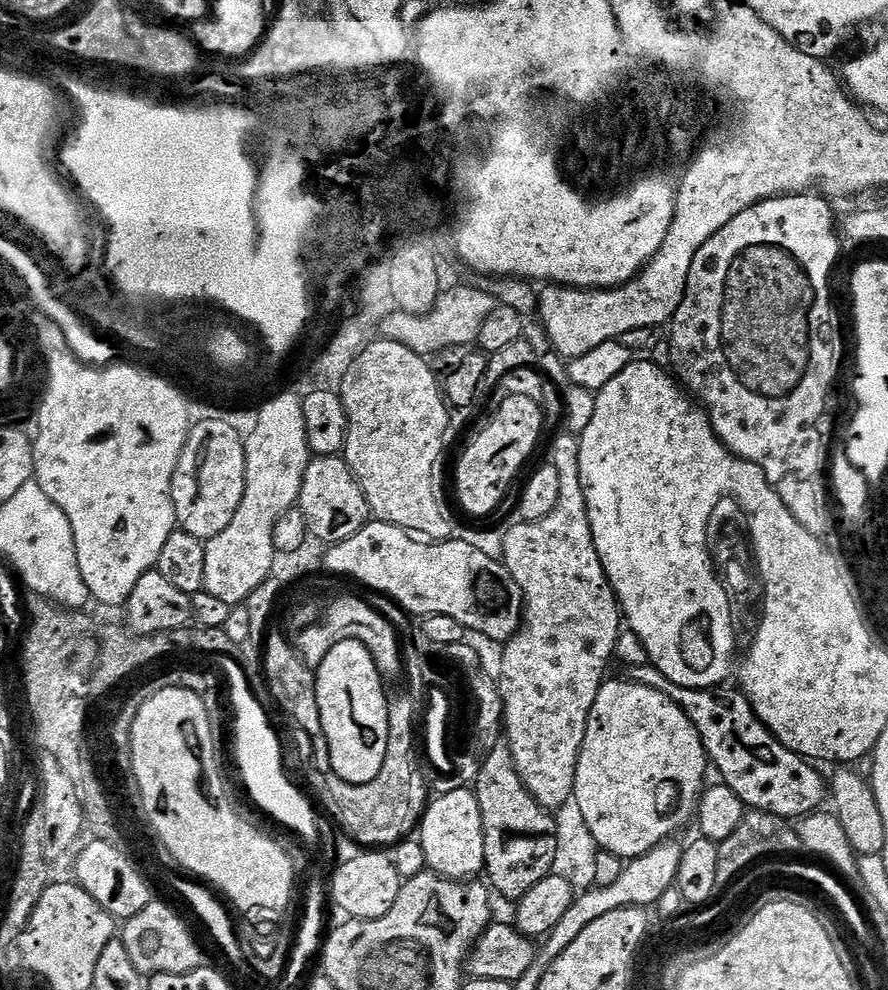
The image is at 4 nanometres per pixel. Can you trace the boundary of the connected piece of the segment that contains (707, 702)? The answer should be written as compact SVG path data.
M646 663L640 667L629 667L626 672L627 679L633 680L635 684L650 686L654 690L664 692L679 706L694 722L698 734L704 743L704 751L708 754L711 767L720 771L719 779L742 798L742 802L749 809L757 812L769 812L775 816L785 818L799 818L815 812L821 807L826 796L826 780L815 772L813 765L804 757L794 754L782 742L778 742L776 737L768 727L757 718L756 713L752 710L752 704L748 701L743 691L735 687L717 686L714 688L683 688L666 678L652 663Z

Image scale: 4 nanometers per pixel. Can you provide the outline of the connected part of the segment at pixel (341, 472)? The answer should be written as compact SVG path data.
M343 455L317 456L309 459L308 469L302 482L298 510L304 516L308 535L314 541L321 540L324 546L331 546L358 534L356 528L356 491L358 482L344 461Z

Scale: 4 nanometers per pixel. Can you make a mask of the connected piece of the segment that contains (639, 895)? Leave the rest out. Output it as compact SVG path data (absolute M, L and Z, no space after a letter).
M671 840L665 841L659 846L652 848L646 854L638 856L632 861L629 861L618 876L614 884L610 884L608 887L591 887L592 890L580 895L580 893L573 899L570 909L566 910L566 915L562 918L559 924L552 928L548 936L543 941L543 948L541 946L538 960L541 965L547 966L561 956L563 950L570 946L574 939L578 938L578 934L582 932L590 924L590 922L596 921L602 916L602 914L608 914L618 908L626 907L653 907L657 905L659 898L664 894L665 890L675 885L678 866L681 865L681 854L683 852L683 845L678 844L678 841Z

